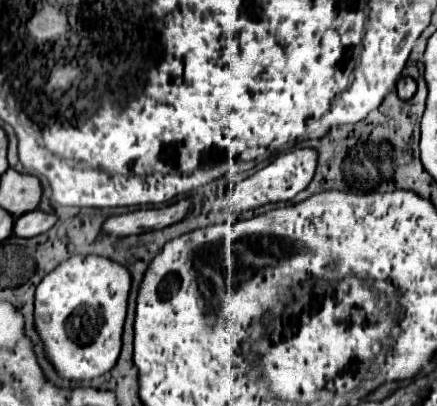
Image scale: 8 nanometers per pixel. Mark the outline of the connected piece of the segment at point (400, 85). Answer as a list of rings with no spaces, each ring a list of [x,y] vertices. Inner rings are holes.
[[[400,78],[398,82],[396,82],[396,94],[400,96],[400,100],[410,100],[412,96],[414,96],[414,92],[416,92],[416,82],[414,82],[414,78]]]

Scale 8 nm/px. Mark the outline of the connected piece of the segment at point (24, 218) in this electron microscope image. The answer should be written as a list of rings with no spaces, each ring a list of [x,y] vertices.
[[[32,210],[16,218],[14,222],[14,234],[20,238],[32,238],[36,234],[44,234],[56,224],[56,214],[46,214],[42,210]]]

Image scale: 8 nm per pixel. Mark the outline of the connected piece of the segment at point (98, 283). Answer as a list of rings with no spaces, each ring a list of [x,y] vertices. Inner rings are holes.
[[[76,254],[56,266],[36,288],[36,330],[50,362],[68,380],[90,380],[108,372],[120,354],[120,332],[126,318],[130,272],[102,256]],[[90,320],[90,338],[88,338]]]

